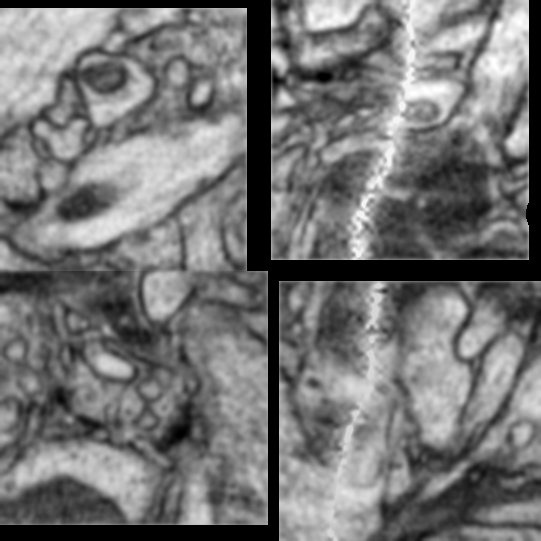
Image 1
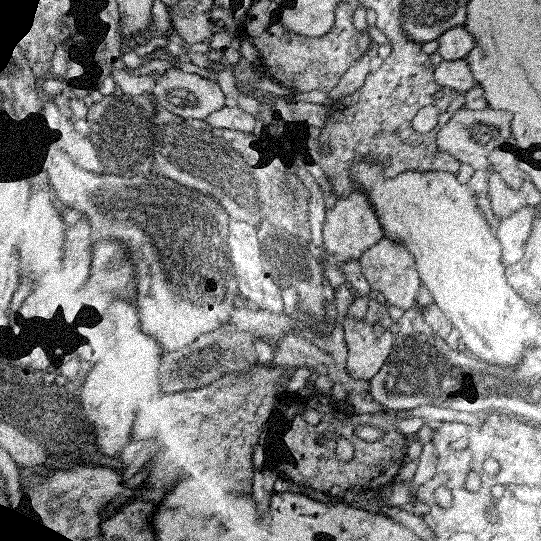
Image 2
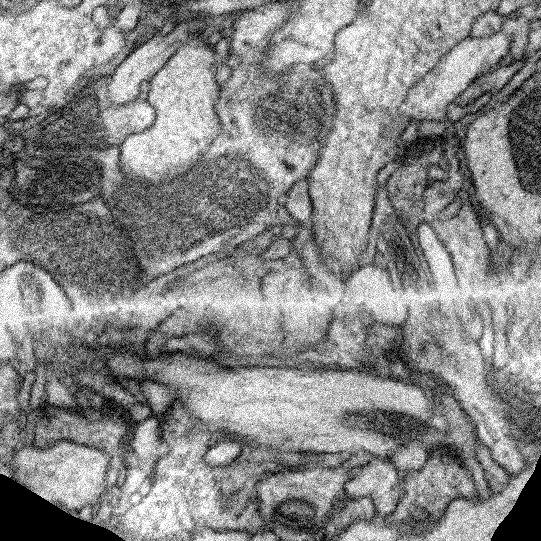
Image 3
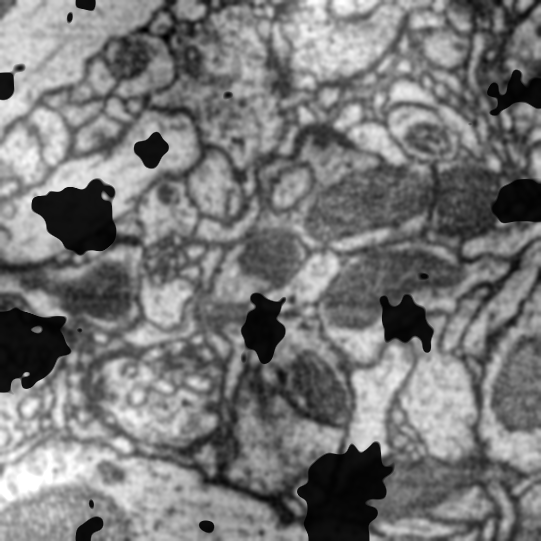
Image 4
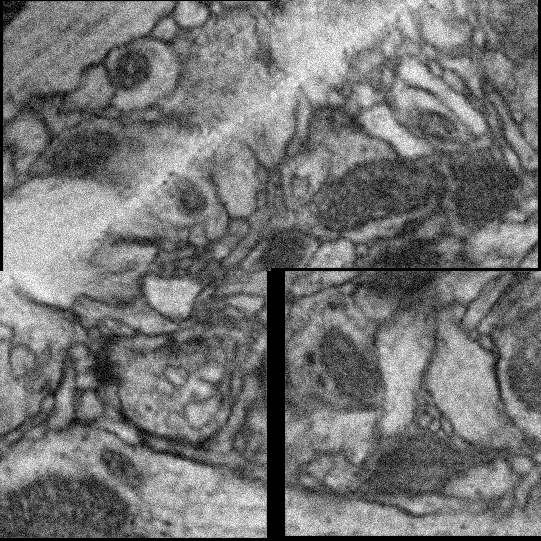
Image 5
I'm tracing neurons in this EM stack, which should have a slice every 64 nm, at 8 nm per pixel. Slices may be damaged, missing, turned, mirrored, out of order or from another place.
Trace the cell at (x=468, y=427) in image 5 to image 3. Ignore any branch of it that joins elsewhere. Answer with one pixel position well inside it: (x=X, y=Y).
(x=183, y=92)

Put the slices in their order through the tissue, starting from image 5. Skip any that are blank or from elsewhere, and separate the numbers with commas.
5, 4, 2, 1, 3

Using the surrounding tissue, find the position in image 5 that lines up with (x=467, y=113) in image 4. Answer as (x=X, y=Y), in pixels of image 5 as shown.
(x=476, y=103)

